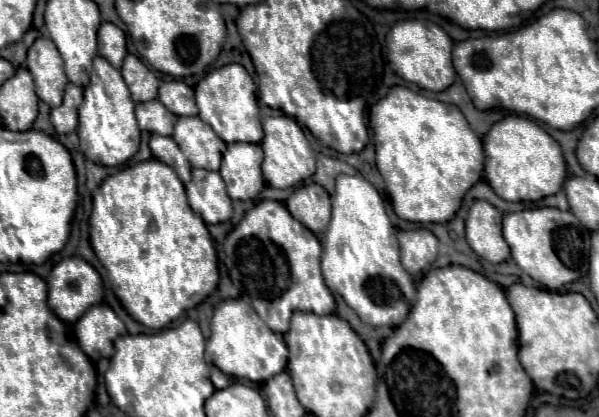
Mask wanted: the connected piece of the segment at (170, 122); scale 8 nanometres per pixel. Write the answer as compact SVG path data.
M158 99L136 103L136 119L140 129L146 129L158 135L172 135L172 129L176 123L176 115L164 109L164 105Z

